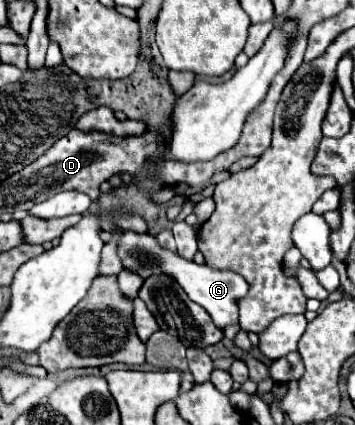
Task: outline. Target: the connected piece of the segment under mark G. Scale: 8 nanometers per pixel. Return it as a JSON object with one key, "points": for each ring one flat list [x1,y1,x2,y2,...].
{"points":[[133,230,123,232,117,242,117,256,121,258,121,264,125,270,139,274,143,280,147,280,153,274,167,274,169,278,173,278,193,302,197,302,199,306,203,306,209,312,209,316,213,318,217,328,225,328,227,324,235,324,239,320,237,304,249,290,249,284,243,280,243,276,239,276,231,270,213,270,207,264,199,266,193,260,185,260,177,252,163,248,157,242,157,238,151,236,149,232,145,232,145,234,137,234]]}

